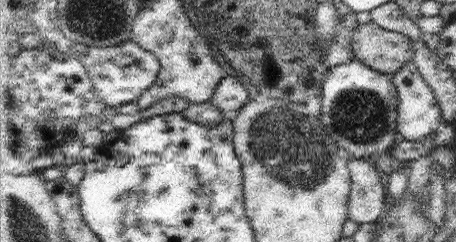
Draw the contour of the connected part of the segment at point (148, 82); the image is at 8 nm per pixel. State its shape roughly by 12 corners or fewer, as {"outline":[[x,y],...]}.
{"outline":[[134,40],[108,47],[114,74],[94,80],[111,107],[142,99],[163,72]]}

